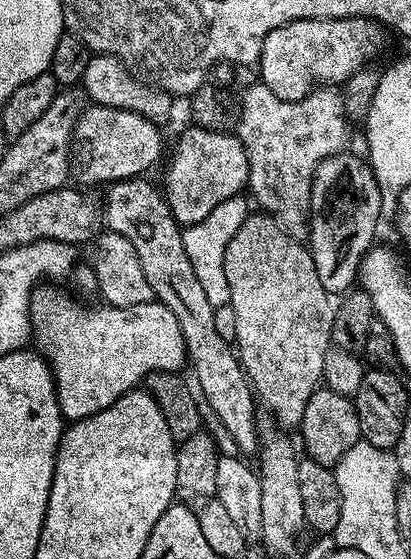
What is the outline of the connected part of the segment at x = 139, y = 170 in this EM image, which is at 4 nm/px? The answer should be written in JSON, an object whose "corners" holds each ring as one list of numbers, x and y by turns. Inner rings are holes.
{"corners":[[87,105,82,111,80,120,74,125,74,144,70,151,70,168,72,178,79,187,98,186,112,182,123,182,126,178,137,178,145,175,158,162,162,152,162,134,159,123,148,120,136,112,128,112,111,106]]}

